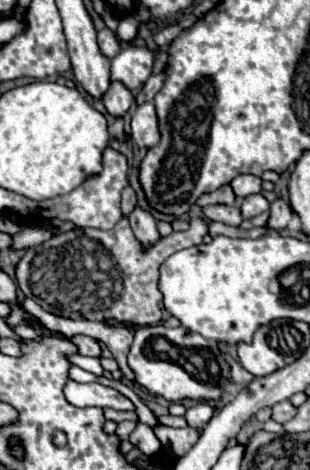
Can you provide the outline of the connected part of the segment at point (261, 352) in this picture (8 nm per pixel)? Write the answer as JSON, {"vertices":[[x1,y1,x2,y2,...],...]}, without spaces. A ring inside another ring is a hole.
{"vertices":[[263,325,255,331,251,343,239,343,239,361,255,377,263,377,285,367,281,353,269,345,269,331,271,327]]}

